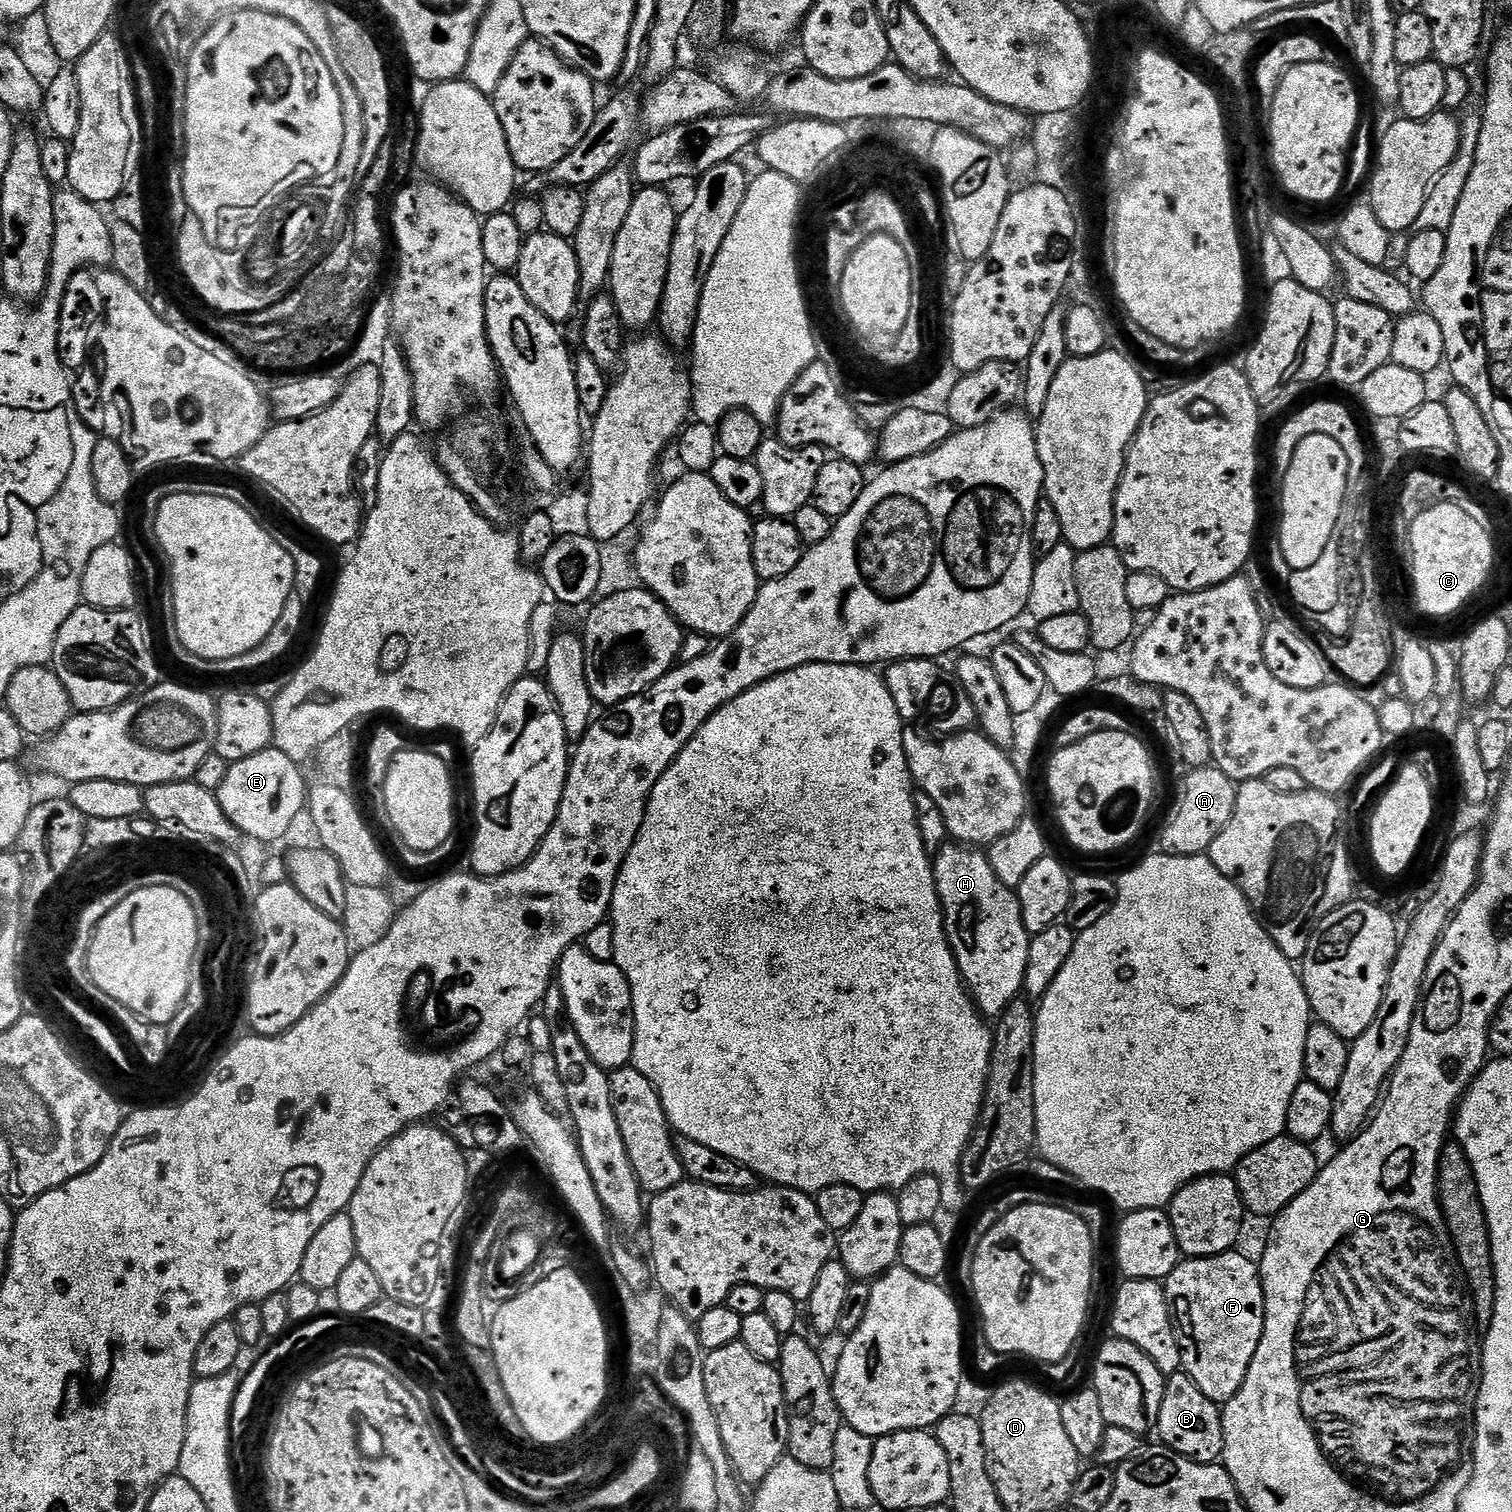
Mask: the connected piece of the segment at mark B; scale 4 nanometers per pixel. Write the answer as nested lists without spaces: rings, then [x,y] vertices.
[[[1183,1370],[1175,1372],[1164,1381],[1162,1410],[1158,1410],[1155,1431],[1160,1432],[1159,1443],[1163,1447],[1199,1464],[1214,1464],[1223,1457],[1224,1417],[1221,1405],[1206,1398],[1206,1394],[1198,1390],[1198,1386]]]

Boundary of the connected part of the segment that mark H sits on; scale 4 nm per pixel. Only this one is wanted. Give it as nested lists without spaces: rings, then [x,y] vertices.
[[[945,843],[934,856],[934,875],[944,908],[944,929],[960,977],[981,1013],[998,1018],[1024,987],[1030,934],[1022,918],[1019,895],[998,882],[987,855],[972,846]]]

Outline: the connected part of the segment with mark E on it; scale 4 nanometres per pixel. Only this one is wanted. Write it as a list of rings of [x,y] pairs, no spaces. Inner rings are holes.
[[[275,746],[250,754],[250,758],[231,761],[222,786],[215,792],[222,806],[222,814],[234,822],[241,837],[260,840],[270,846],[280,840],[296,824],[300,812],[306,808],[306,784],[301,765],[294,763]]]

